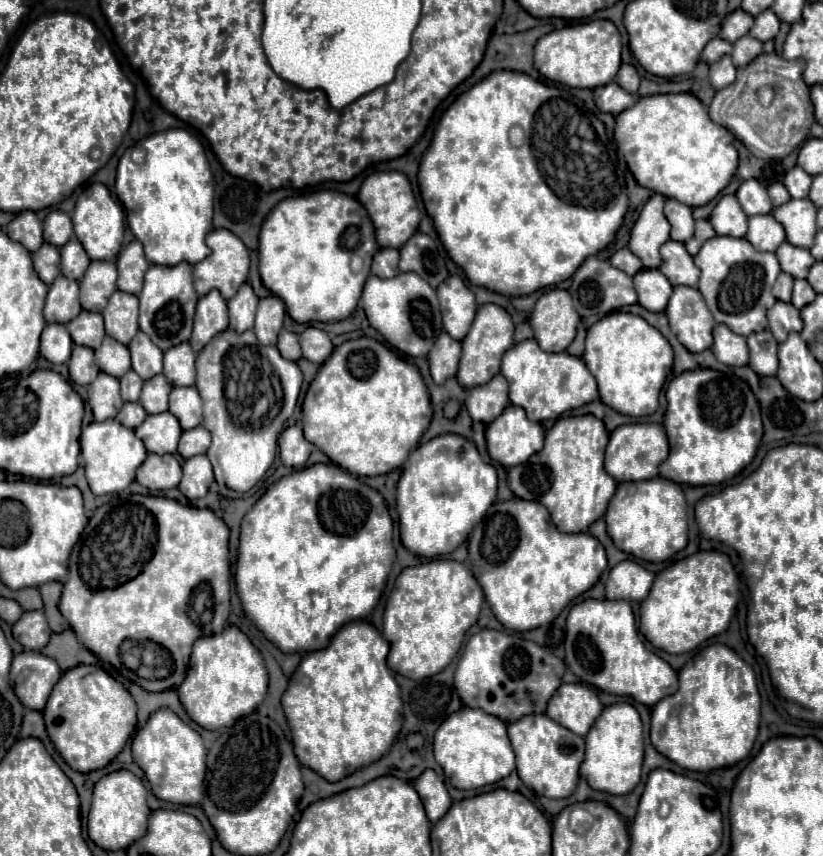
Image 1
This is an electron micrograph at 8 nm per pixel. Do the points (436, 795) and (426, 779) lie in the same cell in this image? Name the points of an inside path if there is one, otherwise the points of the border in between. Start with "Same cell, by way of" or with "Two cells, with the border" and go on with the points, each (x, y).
Same cell, by way of (428, 788)

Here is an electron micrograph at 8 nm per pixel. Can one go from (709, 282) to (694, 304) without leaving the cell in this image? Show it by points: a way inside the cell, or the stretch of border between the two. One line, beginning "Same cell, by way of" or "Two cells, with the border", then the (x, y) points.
Two cells, with the border (697, 288), (698, 291), (702, 293), (702, 297), (706, 300), (706, 305), (708, 306), (708, 309), (711, 311), (711, 314), (713, 315), (715, 324)

